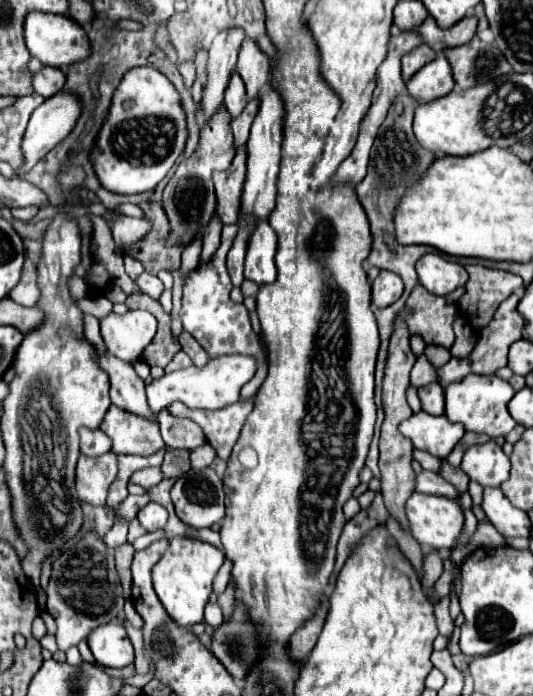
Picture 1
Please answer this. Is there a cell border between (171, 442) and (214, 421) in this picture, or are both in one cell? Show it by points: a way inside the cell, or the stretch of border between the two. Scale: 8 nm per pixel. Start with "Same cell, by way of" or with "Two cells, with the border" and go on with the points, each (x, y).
Two cells, with the border (167, 409), (176, 418), (193, 420), (204, 431), (208, 443)

